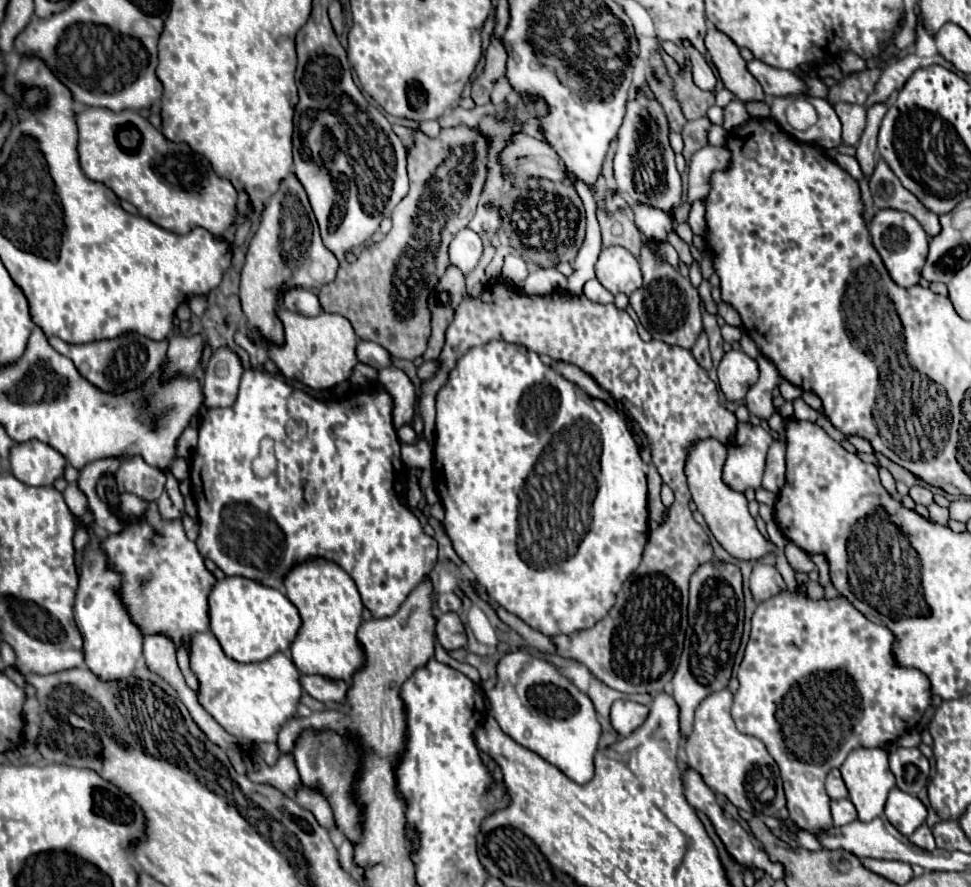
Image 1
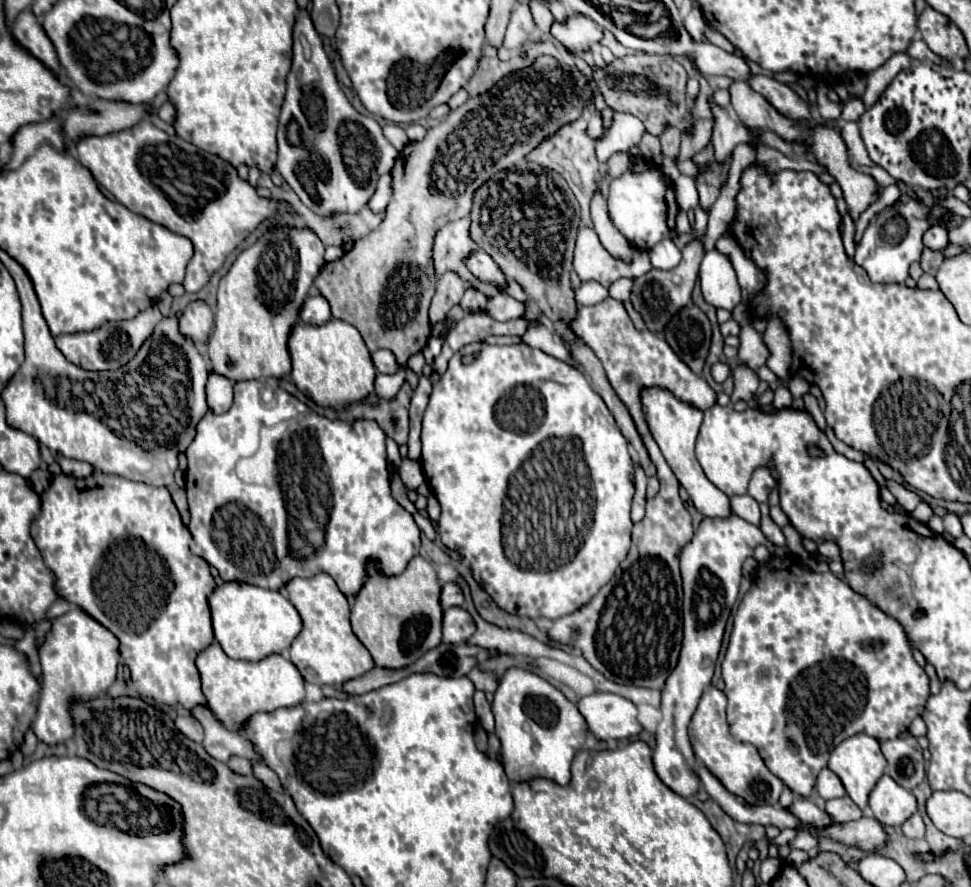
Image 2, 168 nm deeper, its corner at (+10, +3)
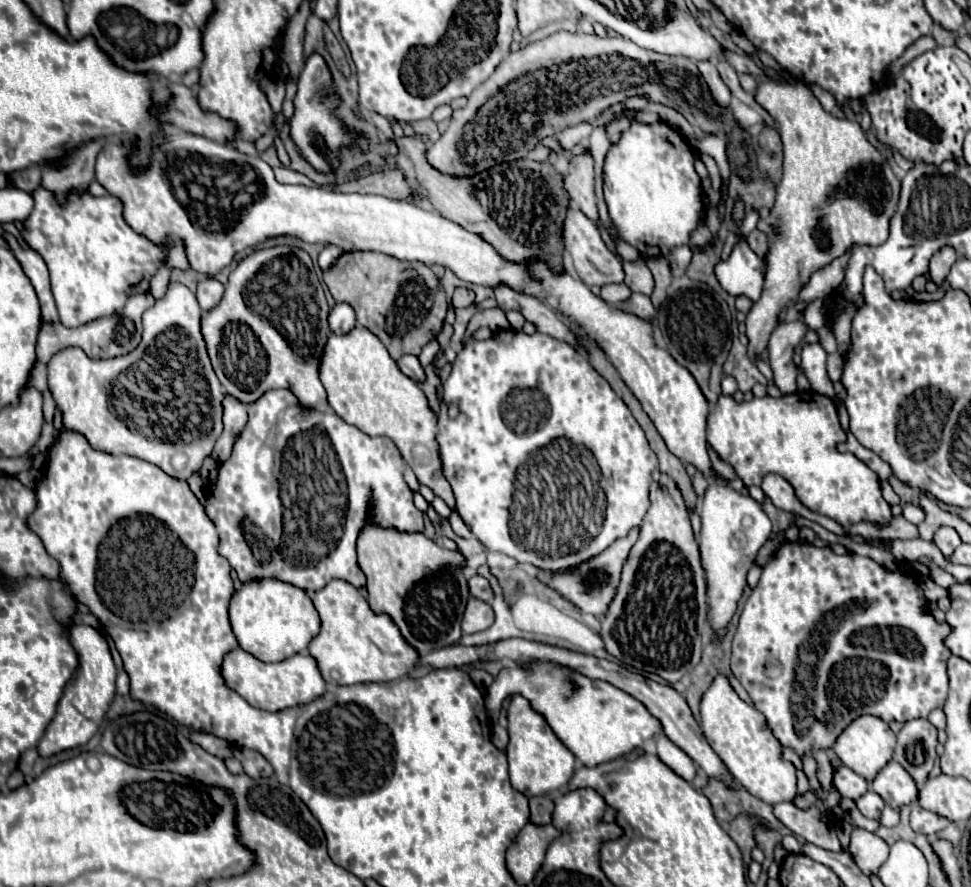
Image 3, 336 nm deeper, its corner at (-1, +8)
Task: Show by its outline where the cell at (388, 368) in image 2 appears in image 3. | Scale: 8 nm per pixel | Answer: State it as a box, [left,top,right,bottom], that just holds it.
[396,355,424,381]

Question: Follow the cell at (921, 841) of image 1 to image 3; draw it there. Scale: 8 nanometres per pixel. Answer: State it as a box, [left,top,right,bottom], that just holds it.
[910,803,950,835]

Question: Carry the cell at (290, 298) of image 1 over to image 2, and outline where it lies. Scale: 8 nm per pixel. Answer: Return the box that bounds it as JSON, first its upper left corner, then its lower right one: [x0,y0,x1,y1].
[301,296,331,326]

